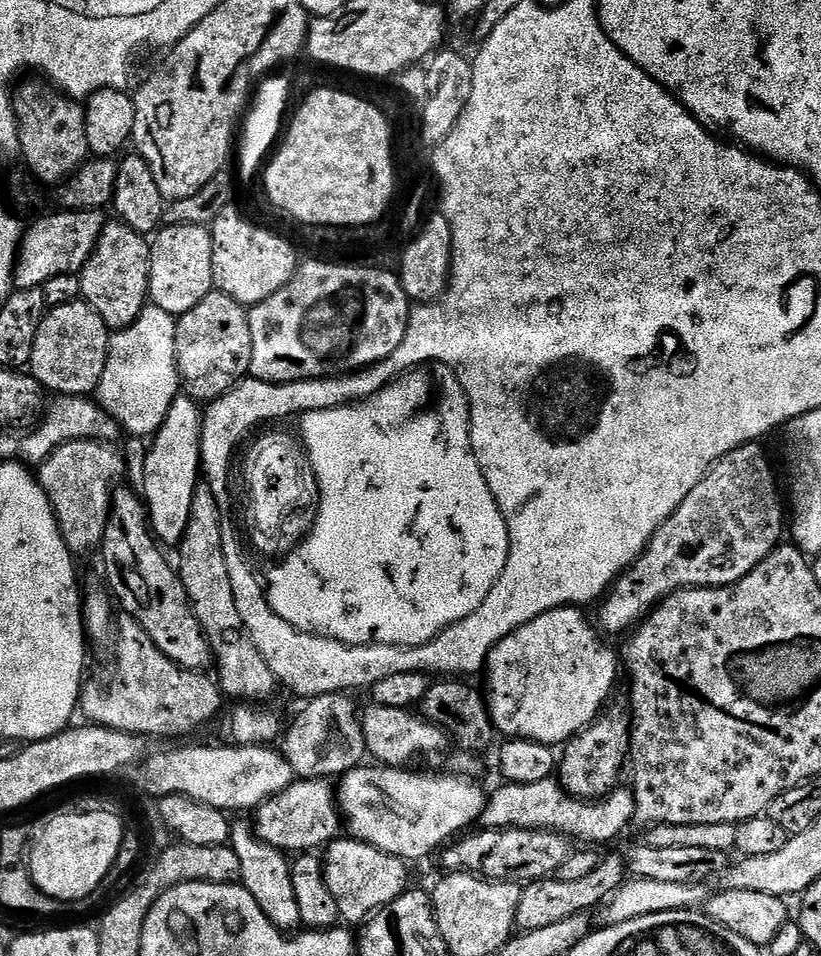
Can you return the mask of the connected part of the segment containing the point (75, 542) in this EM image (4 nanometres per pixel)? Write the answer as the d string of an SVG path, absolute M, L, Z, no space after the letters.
M75 440L74 442L66 442L62 446L58 446L53 452L49 454L46 458L44 464L39 465L38 468L38 479L42 490L48 496L48 501L52 507L52 513L56 516L56 521L60 527L60 533L64 535L65 540L68 541L68 548L74 554L80 554L80 552L88 552L91 548L99 549L104 542L104 531L108 525L108 514L112 506L112 494L114 491L114 485L116 479L119 478L124 472L124 460L120 457L120 452L116 449L116 446L113 446L111 443L102 441L102 440Z

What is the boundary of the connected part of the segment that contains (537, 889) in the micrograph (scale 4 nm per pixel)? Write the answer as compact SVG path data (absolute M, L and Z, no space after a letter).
M605 855L600 865L588 877L581 878L579 882L573 884L555 878L525 883L520 889L516 915L517 929L520 932L539 930L552 925L553 922L562 922L562 918L570 918L579 912L591 913L592 908L599 909L601 905L611 900L624 883L626 883L626 860L623 855Z

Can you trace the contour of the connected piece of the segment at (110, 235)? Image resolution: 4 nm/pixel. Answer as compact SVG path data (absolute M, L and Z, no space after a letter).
M121 222L113 223L105 223L98 246L94 246L92 257L78 275L84 303L108 323L109 329L119 330L133 324L149 303L152 250L149 241L130 226Z

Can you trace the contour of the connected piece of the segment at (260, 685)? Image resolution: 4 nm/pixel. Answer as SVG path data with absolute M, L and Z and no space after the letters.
M206 482L197 484L194 490L194 502L190 506L190 522L186 526L186 534L178 545L180 581L202 626L204 637L208 639L208 644L212 648L214 669L216 668L214 676L219 683L221 693L229 701L236 700L232 702L268 702L268 699L275 694L276 688L278 689L278 681L270 666L266 666L266 658L258 654L258 646L250 642L250 634L246 634L242 614L238 614L238 605L234 602L234 586L230 586L230 570L226 570L226 550L222 550L222 522L226 516L220 512L223 512L222 506L218 498L214 498L214 490L210 490Z

